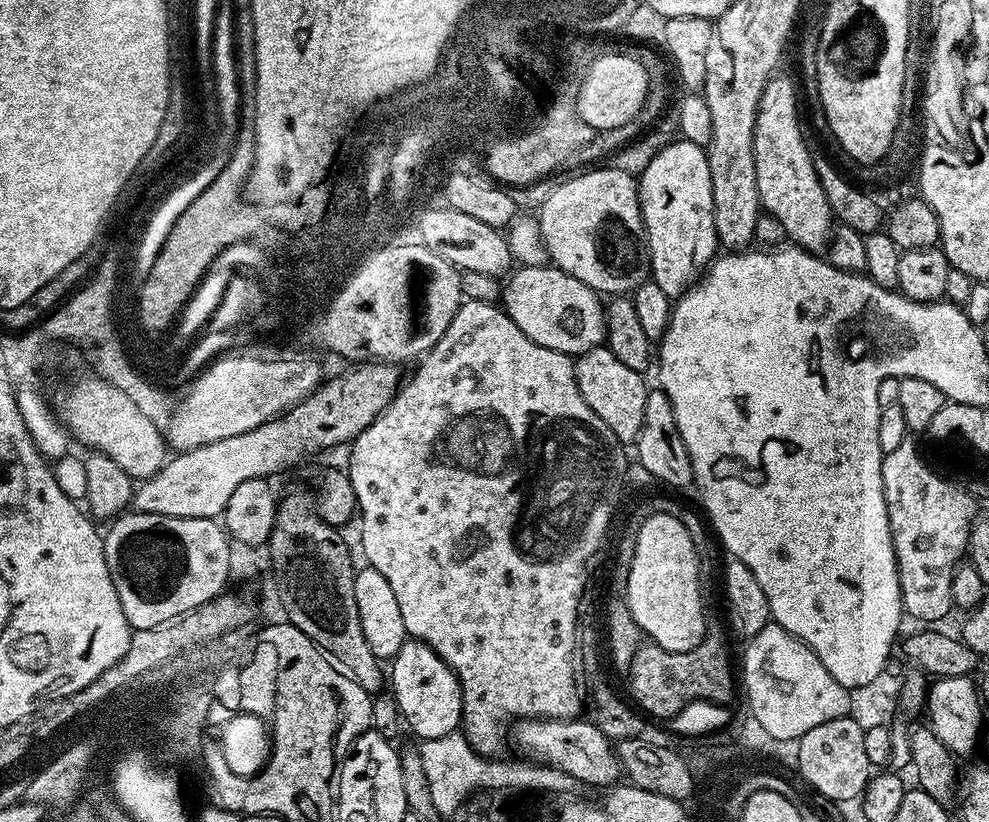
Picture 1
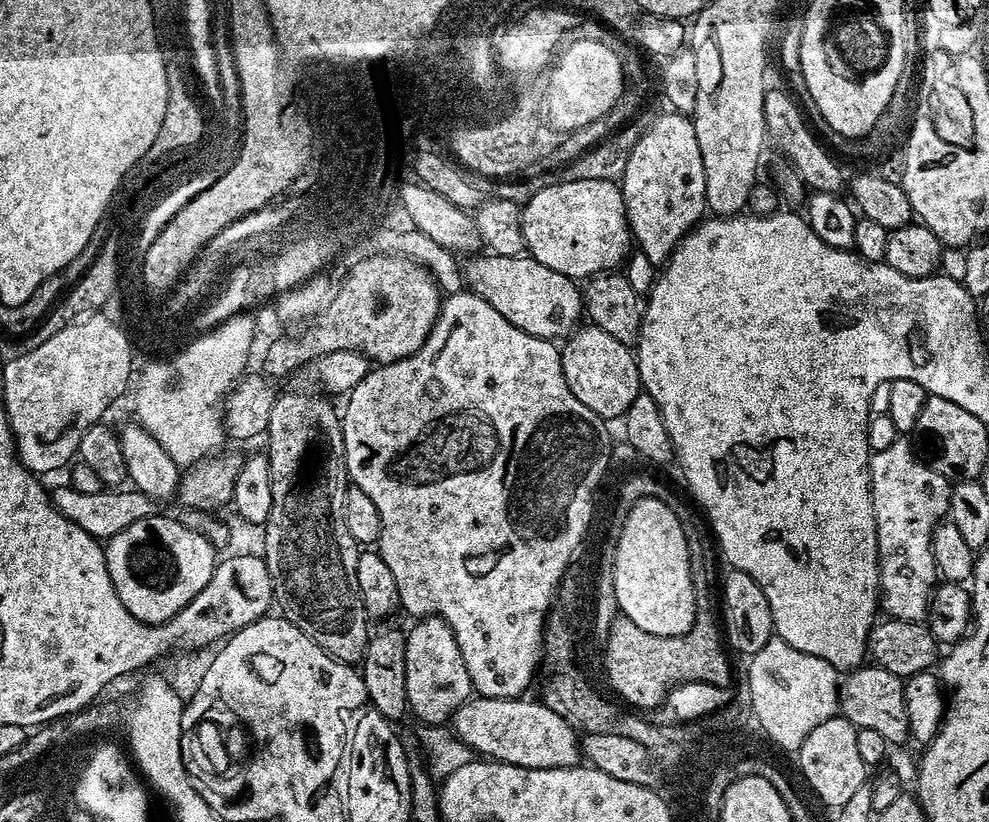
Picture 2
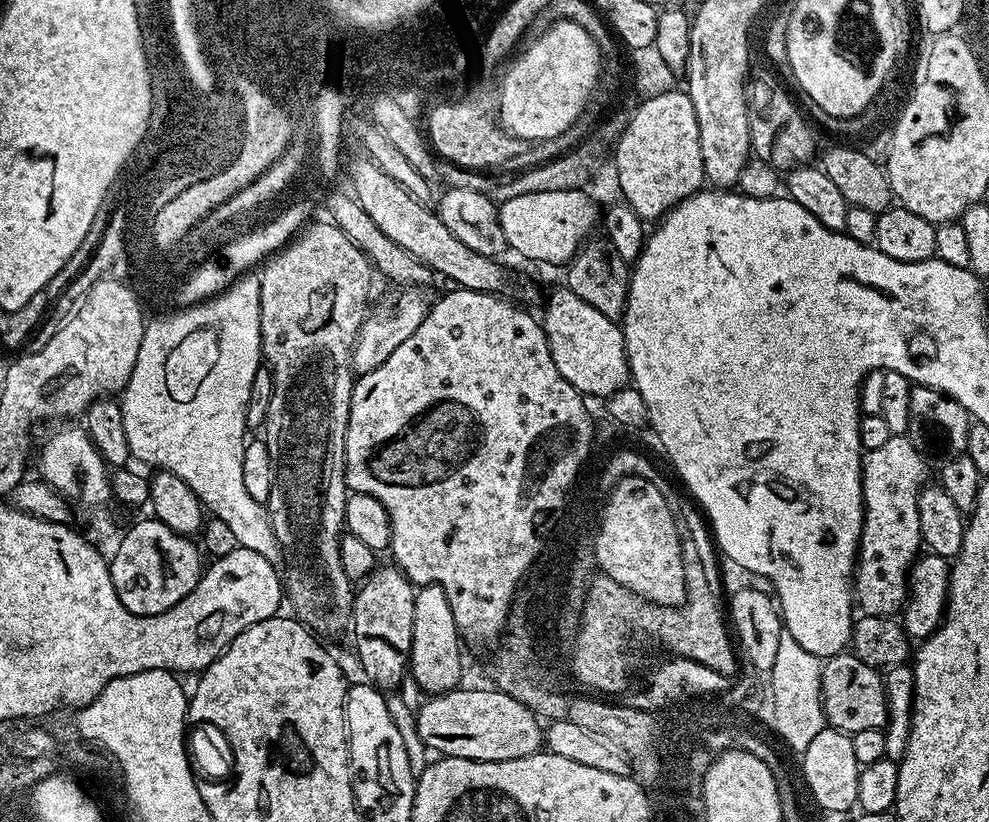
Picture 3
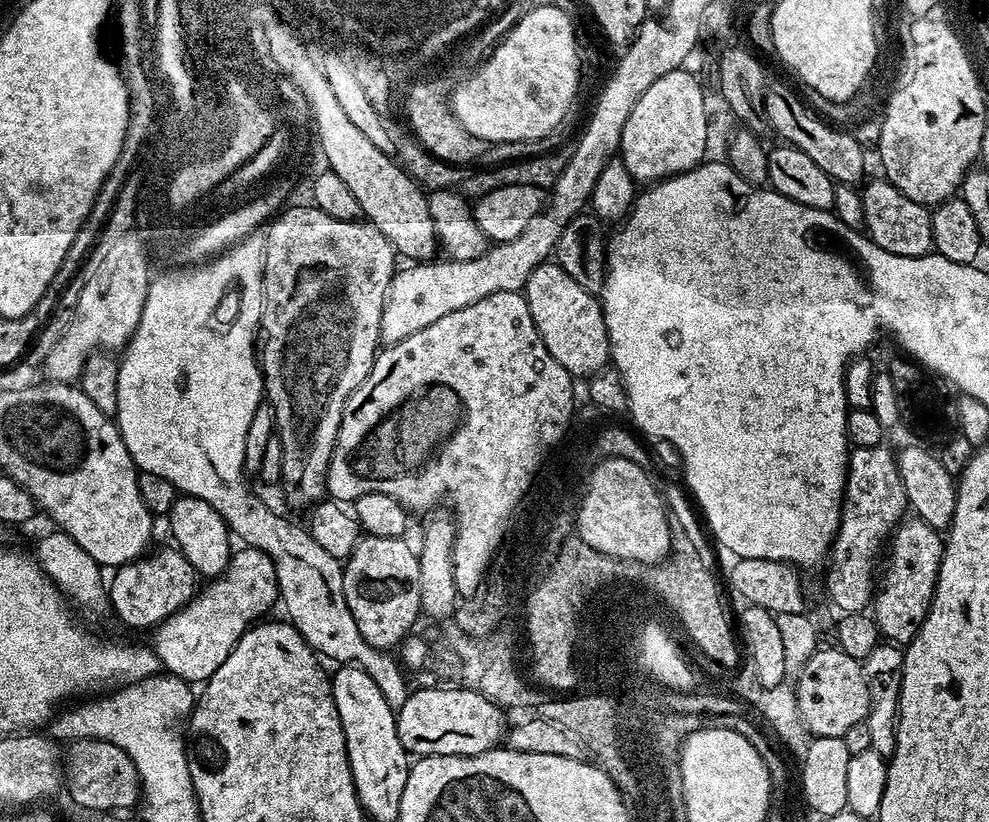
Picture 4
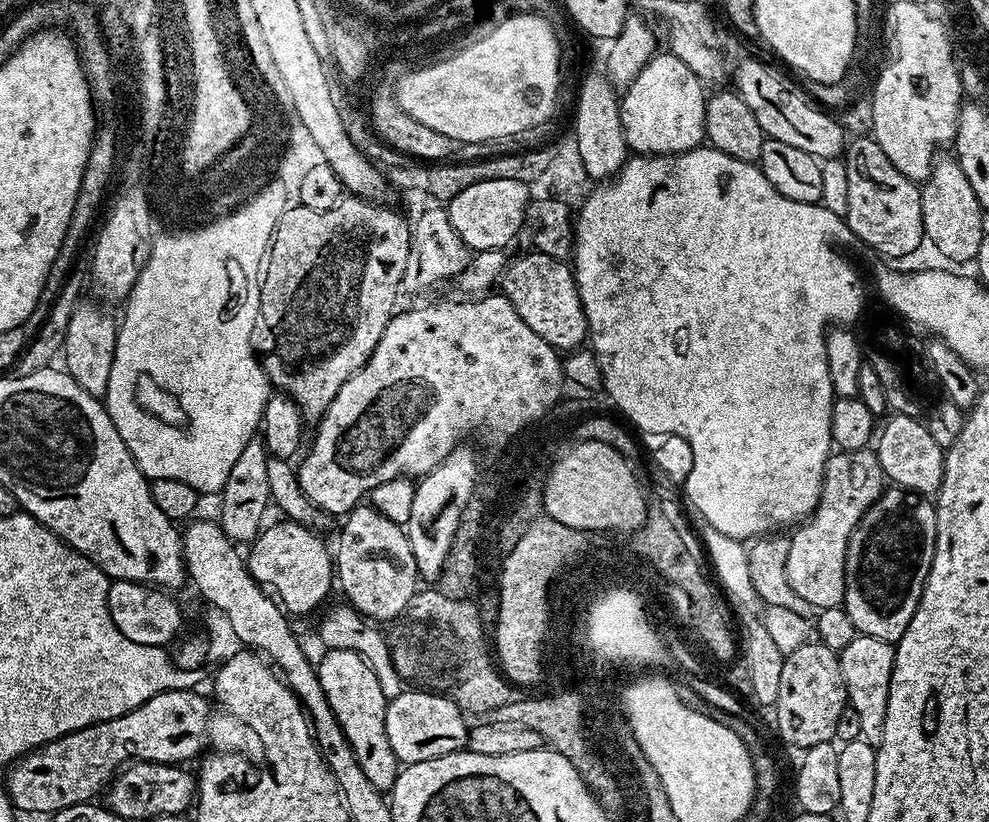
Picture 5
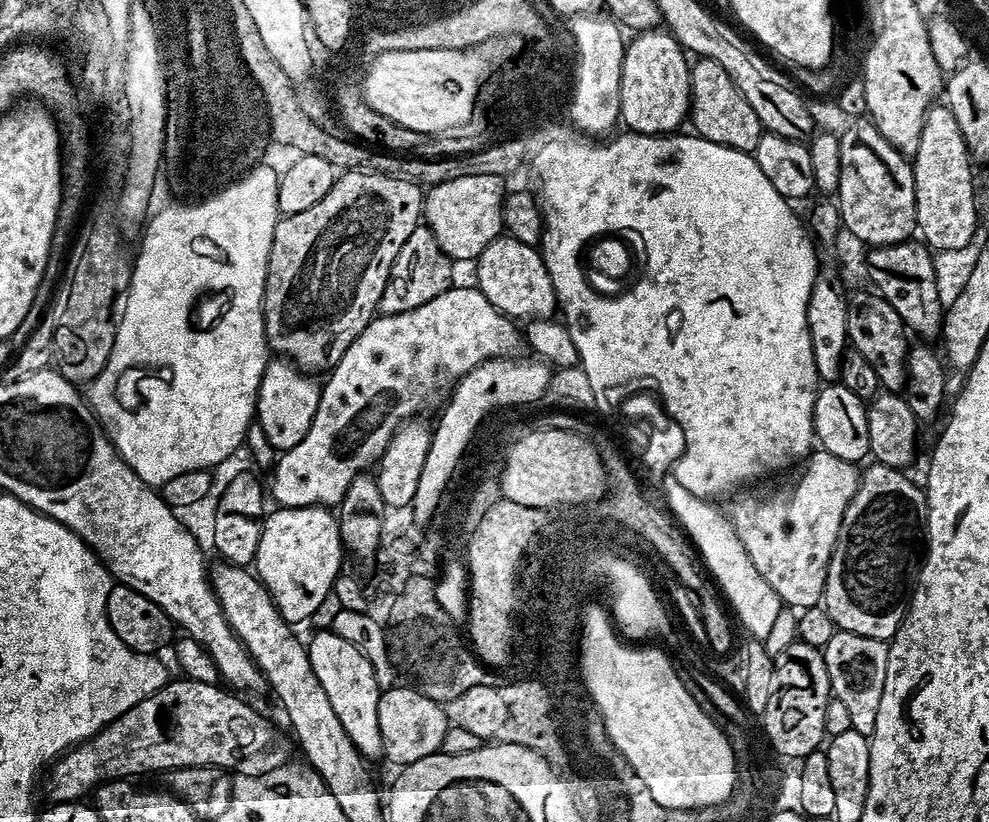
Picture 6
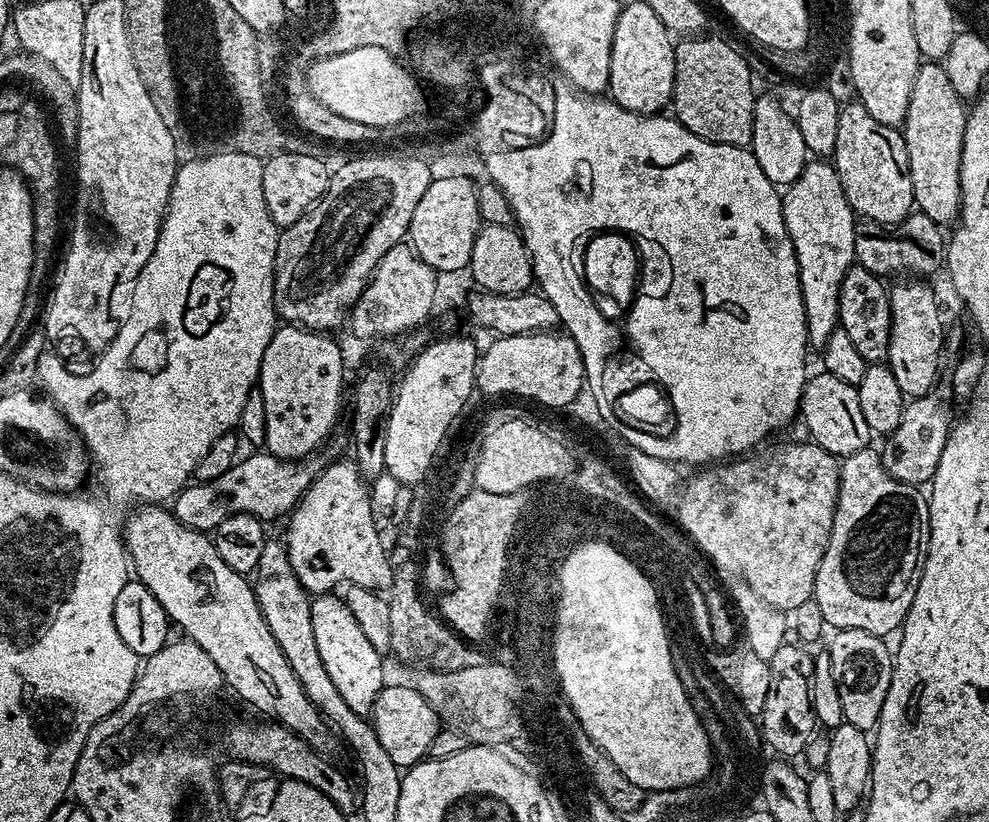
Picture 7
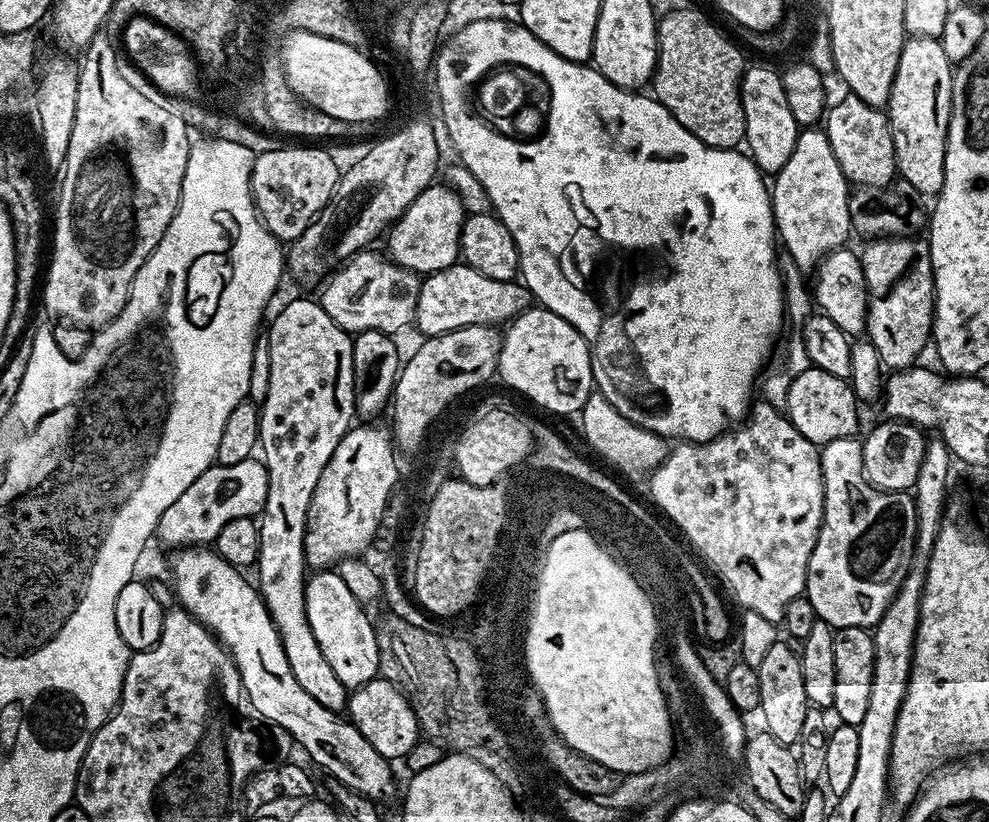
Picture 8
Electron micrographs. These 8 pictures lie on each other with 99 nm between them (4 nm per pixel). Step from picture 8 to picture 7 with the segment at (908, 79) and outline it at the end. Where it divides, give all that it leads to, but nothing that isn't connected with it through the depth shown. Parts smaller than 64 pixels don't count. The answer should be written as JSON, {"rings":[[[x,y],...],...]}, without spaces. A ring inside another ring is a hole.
{"rings":[[[921,63],[918,78],[914,82],[914,90],[910,94],[910,106],[902,131],[906,142],[906,154],[910,158],[910,182],[915,207],[924,212],[926,218],[934,218],[934,222],[941,226],[951,225],[960,214],[960,166],[967,121],[965,101],[954,90],[954,86],[950,86],[950,78],[946,74],[943,63]]]}

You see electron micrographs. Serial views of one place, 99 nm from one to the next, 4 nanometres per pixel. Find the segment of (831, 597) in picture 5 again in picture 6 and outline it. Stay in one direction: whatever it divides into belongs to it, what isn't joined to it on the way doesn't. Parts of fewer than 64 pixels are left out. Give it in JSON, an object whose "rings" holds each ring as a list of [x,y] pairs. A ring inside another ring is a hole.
{"rings":[[[823,450],[813,451],[807,464],[804,477],[793,486],[788,500],[740,494],[731,501],[732,512],[730,508],[731,522],[742,546],[746,546],[746,554],[750,554],[750,562],[780,595],[781,605],[793,610],[815,608],[823,601],[830,558],[862,475],[853,461],[834,458]]]}

